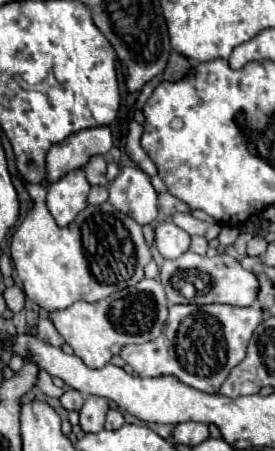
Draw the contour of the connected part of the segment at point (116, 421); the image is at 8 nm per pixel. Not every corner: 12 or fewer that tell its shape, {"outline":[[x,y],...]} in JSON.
{"outline":[[108,409],[106,429],[118,429],[124,417],[118,409]]}

